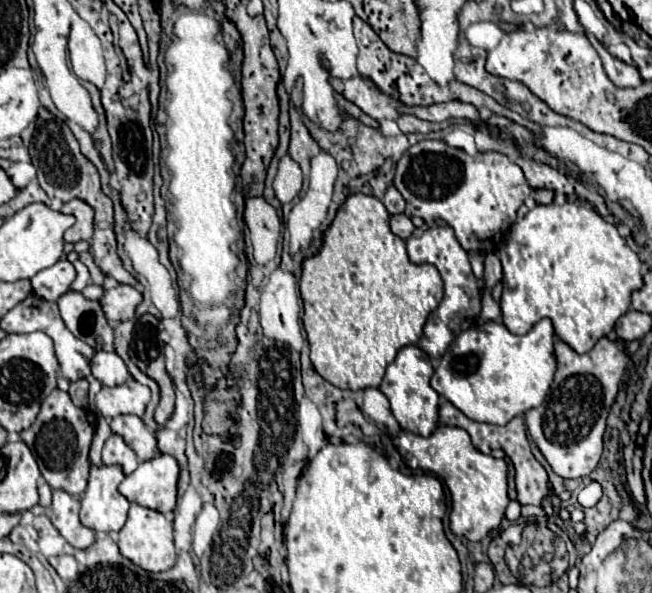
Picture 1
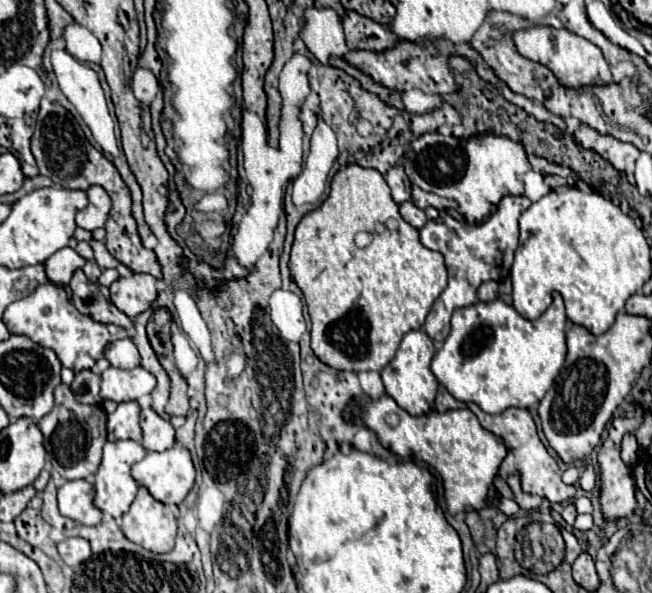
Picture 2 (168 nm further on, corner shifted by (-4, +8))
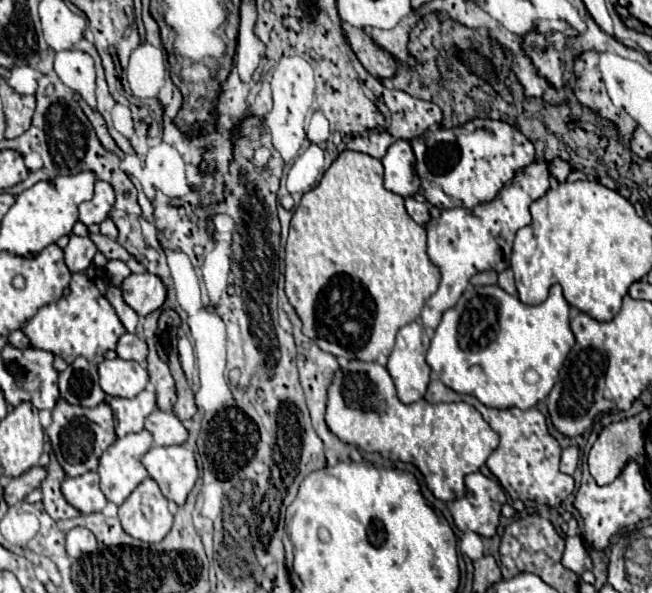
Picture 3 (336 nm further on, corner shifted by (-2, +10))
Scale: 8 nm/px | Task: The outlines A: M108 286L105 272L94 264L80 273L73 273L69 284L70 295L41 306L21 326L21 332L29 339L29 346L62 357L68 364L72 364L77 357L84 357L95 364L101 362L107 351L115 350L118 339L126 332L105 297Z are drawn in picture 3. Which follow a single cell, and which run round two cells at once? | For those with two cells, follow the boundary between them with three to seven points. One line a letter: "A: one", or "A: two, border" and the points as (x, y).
A: one

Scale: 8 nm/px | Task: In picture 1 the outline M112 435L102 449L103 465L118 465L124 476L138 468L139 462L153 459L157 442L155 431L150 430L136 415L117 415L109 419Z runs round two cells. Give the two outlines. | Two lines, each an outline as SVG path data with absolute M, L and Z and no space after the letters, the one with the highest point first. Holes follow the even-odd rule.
M117 415L109 419L110 431L113 435L121 436L125 443L132 448L139 461L153 459L157 442L155 431L150 430L136 415Z
M112 434L106 439L101 454L103 465L120 466L124 476L133 473L138 468L140 462L132 448L118 435Z

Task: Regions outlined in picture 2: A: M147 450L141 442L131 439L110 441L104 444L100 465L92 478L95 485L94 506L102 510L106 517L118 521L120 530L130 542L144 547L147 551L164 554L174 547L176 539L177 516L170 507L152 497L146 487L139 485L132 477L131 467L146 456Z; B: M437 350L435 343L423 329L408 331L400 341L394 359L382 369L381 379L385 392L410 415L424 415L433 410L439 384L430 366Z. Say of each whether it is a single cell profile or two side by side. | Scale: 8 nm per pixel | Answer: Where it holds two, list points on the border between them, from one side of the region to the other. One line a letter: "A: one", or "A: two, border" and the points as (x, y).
A: two, border (140, 485), (129, 506), (119, 518), (119, 521)
B: one

